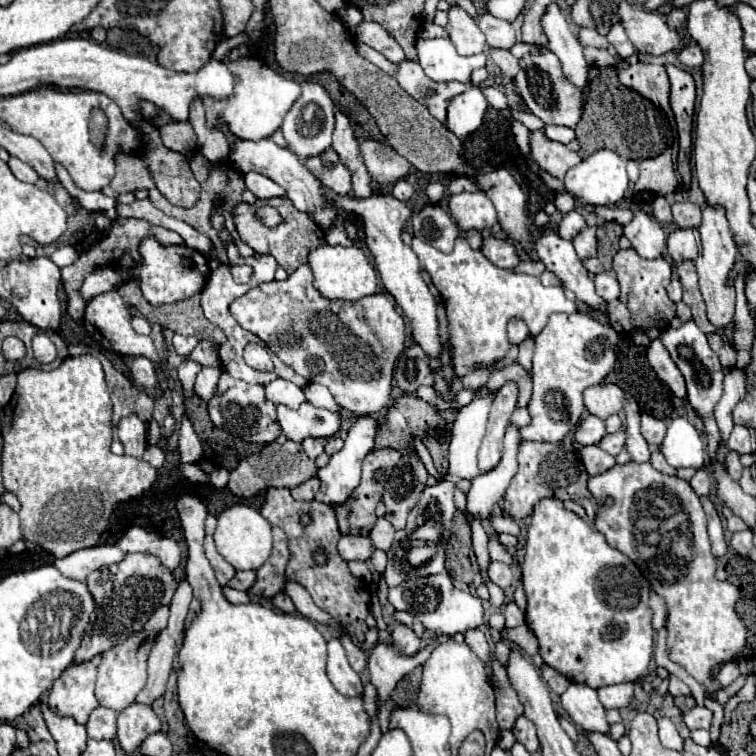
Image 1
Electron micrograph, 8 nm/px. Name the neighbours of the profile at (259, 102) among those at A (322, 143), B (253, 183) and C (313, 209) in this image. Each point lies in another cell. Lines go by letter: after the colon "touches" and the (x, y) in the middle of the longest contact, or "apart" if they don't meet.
A: touches (292, 104)
B: apart
C: touches (237, 135)

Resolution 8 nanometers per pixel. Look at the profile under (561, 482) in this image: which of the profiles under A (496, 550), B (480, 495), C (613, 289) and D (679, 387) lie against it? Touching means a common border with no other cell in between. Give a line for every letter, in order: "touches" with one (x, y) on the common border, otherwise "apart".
A: apart
B: touches (514, 474)
C: apart
D: apart

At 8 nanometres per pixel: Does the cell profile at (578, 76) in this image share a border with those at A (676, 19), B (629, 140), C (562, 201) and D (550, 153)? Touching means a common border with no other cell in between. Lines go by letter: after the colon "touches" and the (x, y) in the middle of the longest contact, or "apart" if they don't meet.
A: apart
B: touches (588, 76)
C: apart
D: apart

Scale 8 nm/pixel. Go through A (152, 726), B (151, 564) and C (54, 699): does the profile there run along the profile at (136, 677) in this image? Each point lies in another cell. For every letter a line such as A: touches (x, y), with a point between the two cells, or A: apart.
A: touches (125, 707)
B: touches (135, 631)
C: touches (96, 680)

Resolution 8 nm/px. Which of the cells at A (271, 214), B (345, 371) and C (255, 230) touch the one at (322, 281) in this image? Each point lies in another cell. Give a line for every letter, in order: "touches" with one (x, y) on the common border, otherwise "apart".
A: apart
B: touches (334, 298)
C: touches (312, 250)

